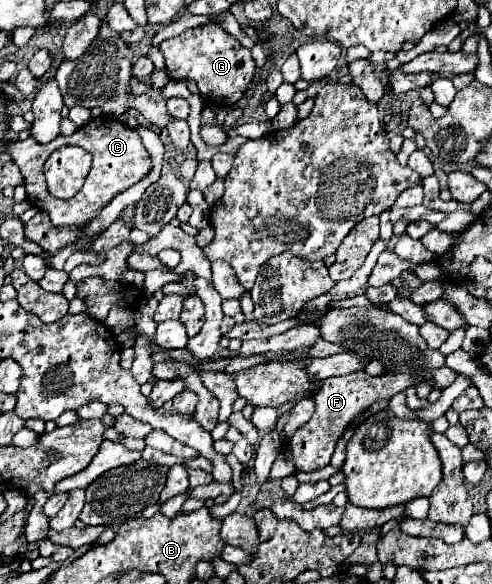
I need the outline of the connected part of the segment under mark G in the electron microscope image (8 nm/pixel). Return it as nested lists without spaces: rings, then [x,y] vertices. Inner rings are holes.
[[[214,23],[186,29],[184,33],[160,43],[160,51],[166,61],[168,75],[172,79],[194,79],[200,97],[208,107],[232,107],[248,91],[256,73],[256,63],[248,47],[242,47],[238,39],[228,35]]]

